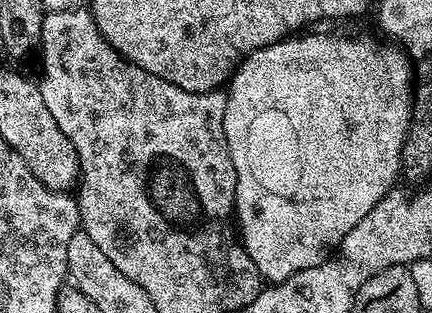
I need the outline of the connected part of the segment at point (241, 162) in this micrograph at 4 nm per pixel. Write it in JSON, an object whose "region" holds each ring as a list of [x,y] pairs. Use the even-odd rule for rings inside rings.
{"region":[[[311,33],[308,37],[295,35],[254,49],[248,57],[239,63],[239,68],[231,75],[229,88],[226,90],[225,103],[225,139],[229,147],[229,155],[233,159],[233,167],[237,175],[235,188],[234,220],[237,222],[237,233],[241,243],[253,259],[260,277],[267,283],[278,283],[289,279],[297,271],[305,271],[309,267],[317,267],[334,254],[339,244],[373,211],[373,207],[389,190],[396,188],[401,177],[399,156],[405,143],[407,128],[411,122],[411,94],[413,92],[413,76],[411,77],[412,58],[408,57],[398,45],[383,43],[378,45],[371,37],[330,37],[327,33]]]}

